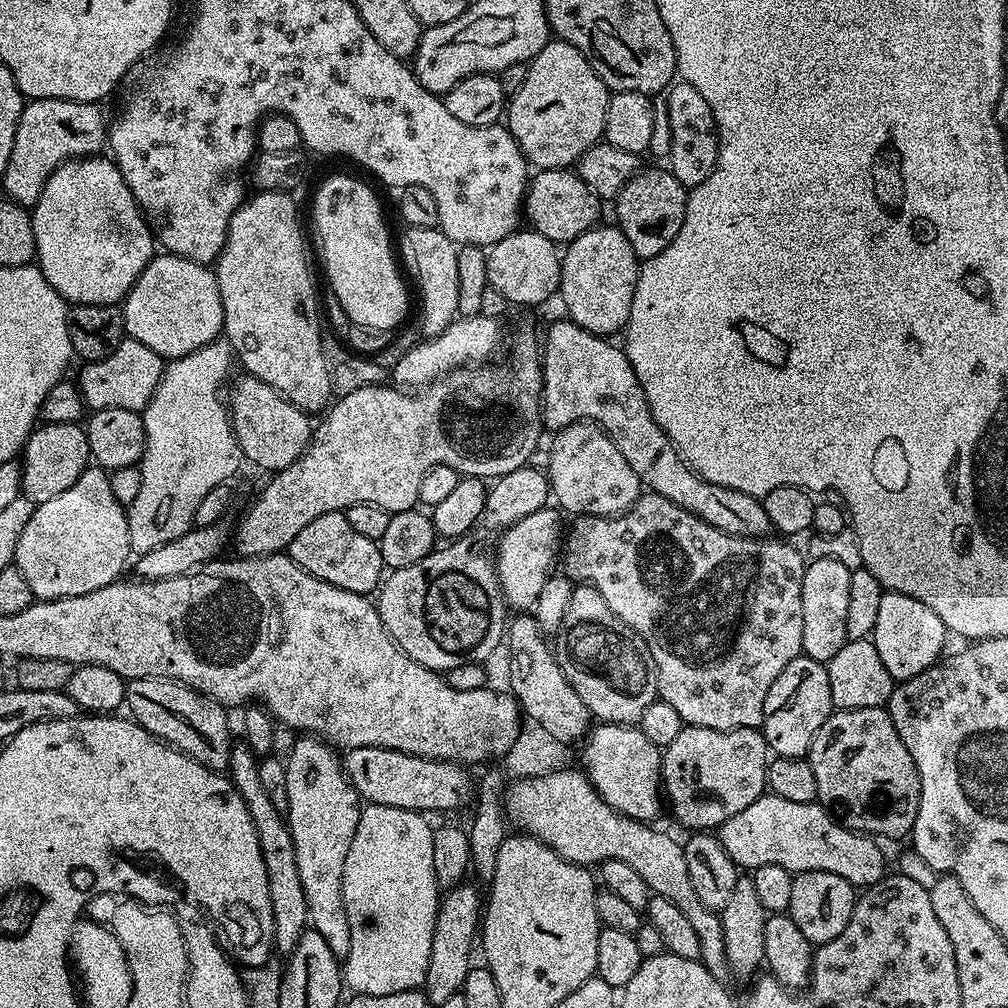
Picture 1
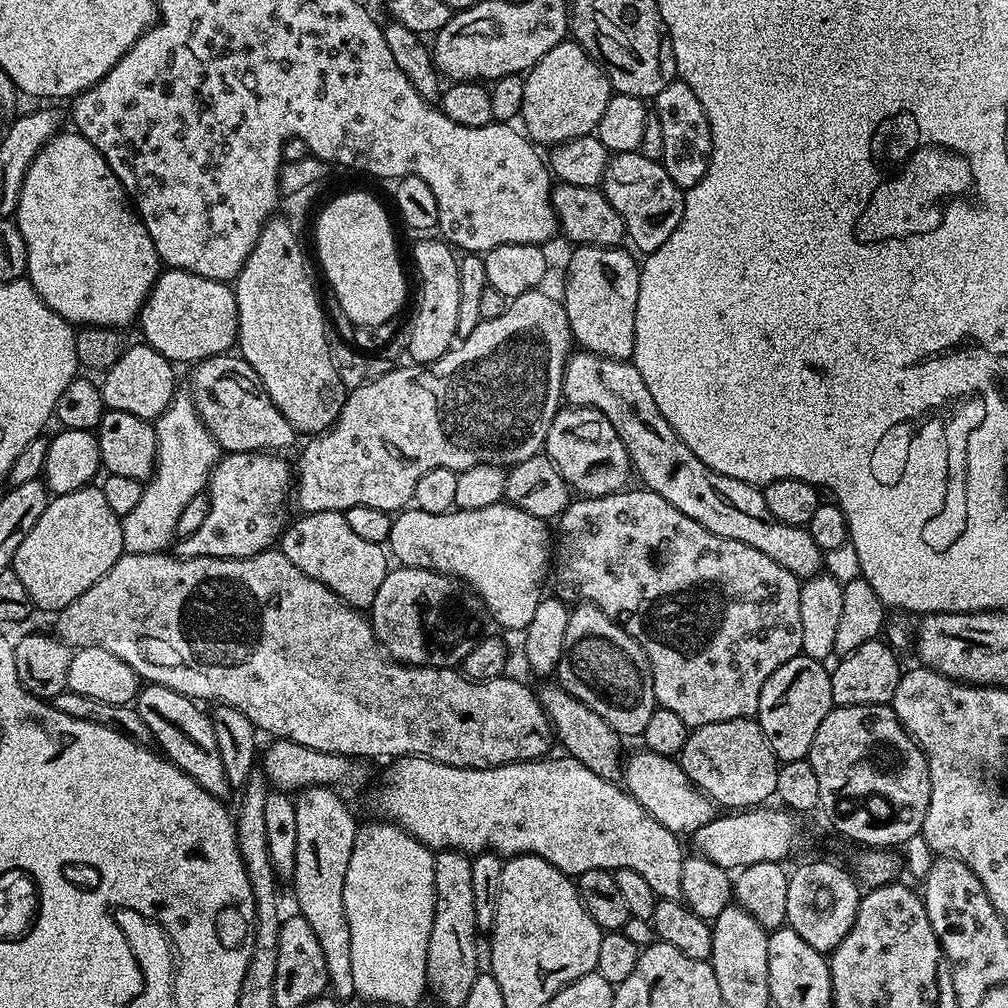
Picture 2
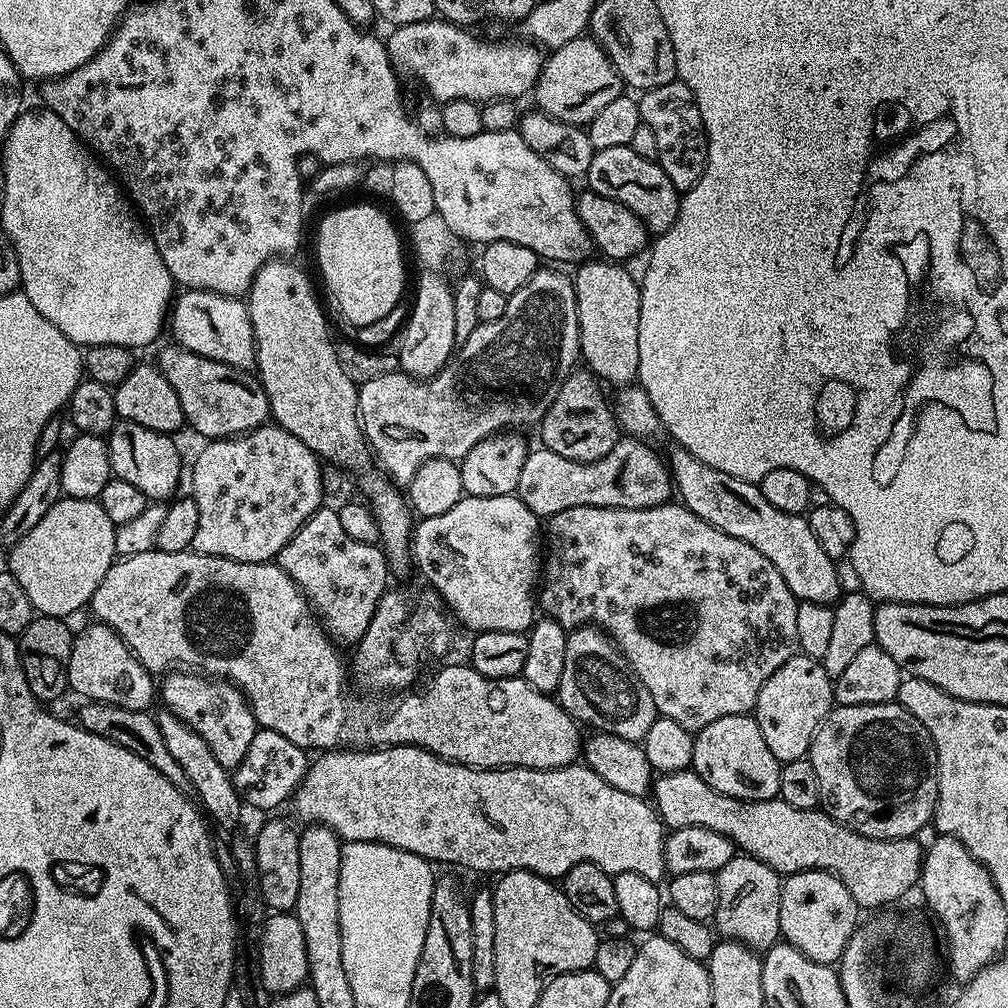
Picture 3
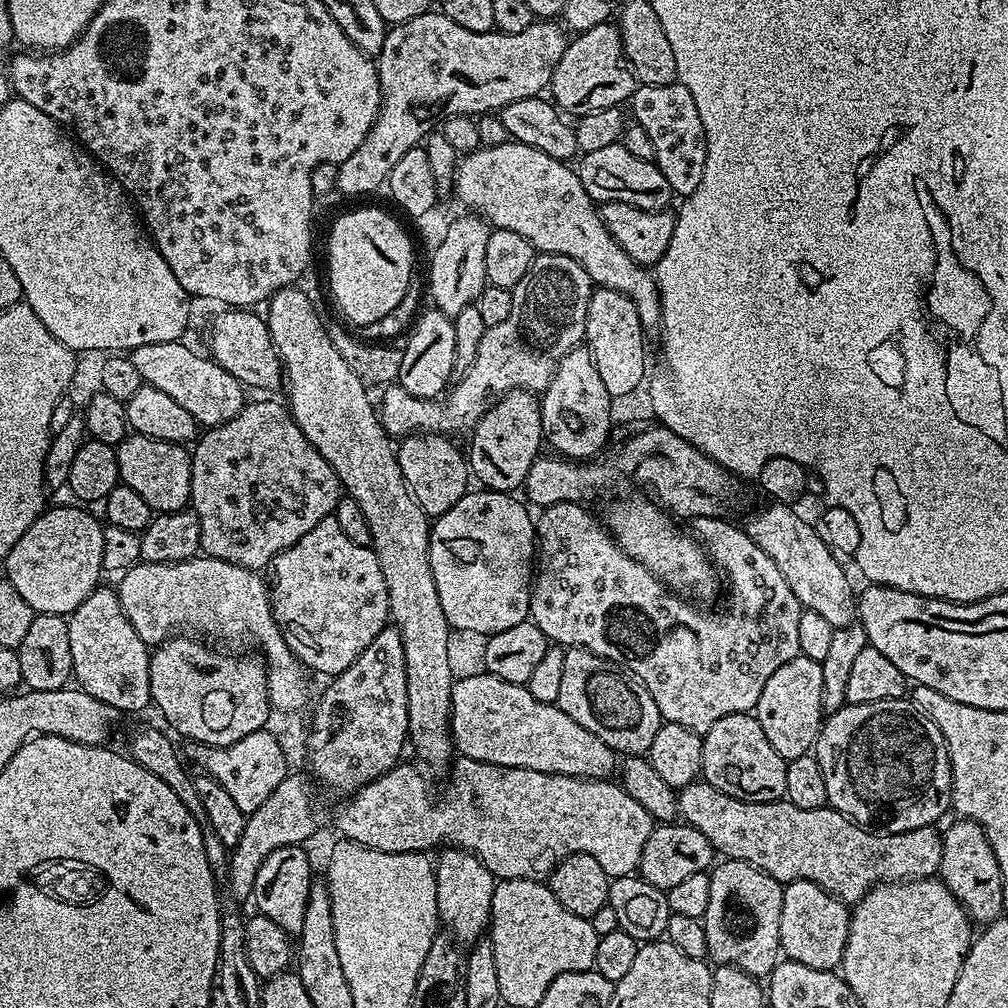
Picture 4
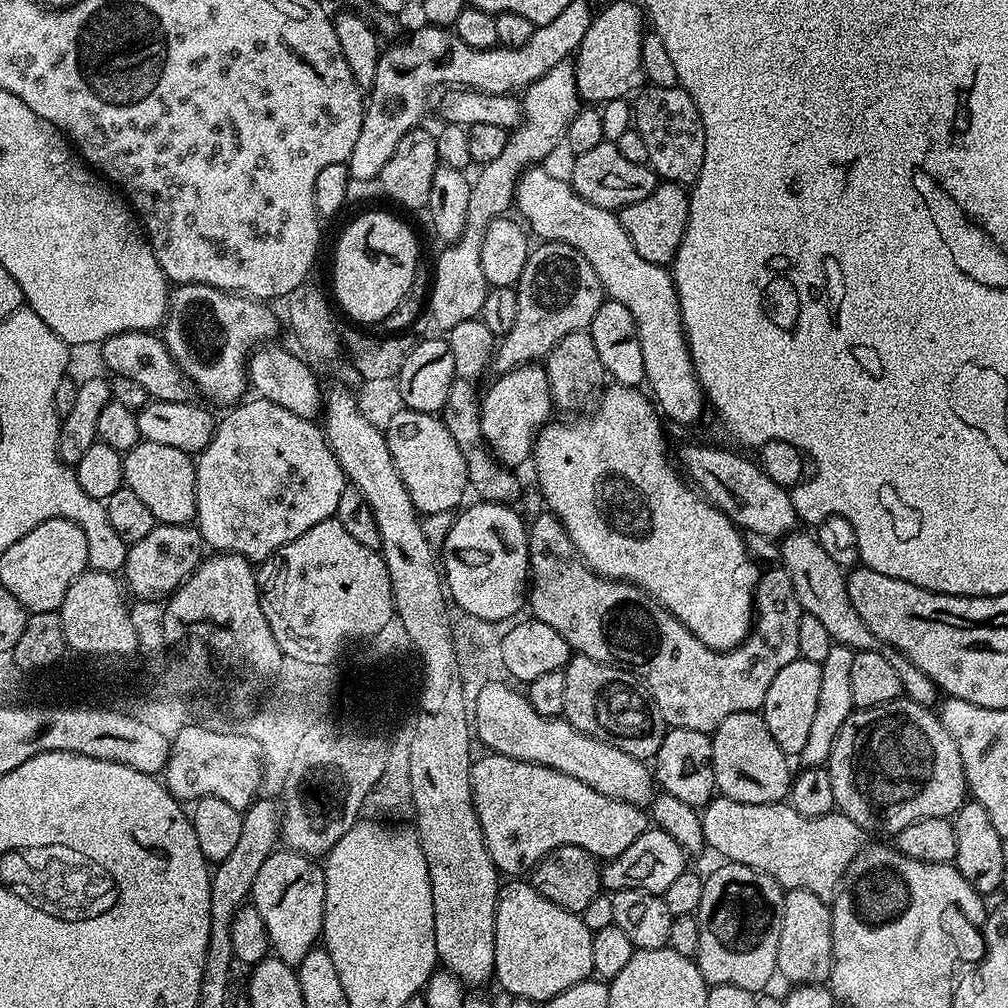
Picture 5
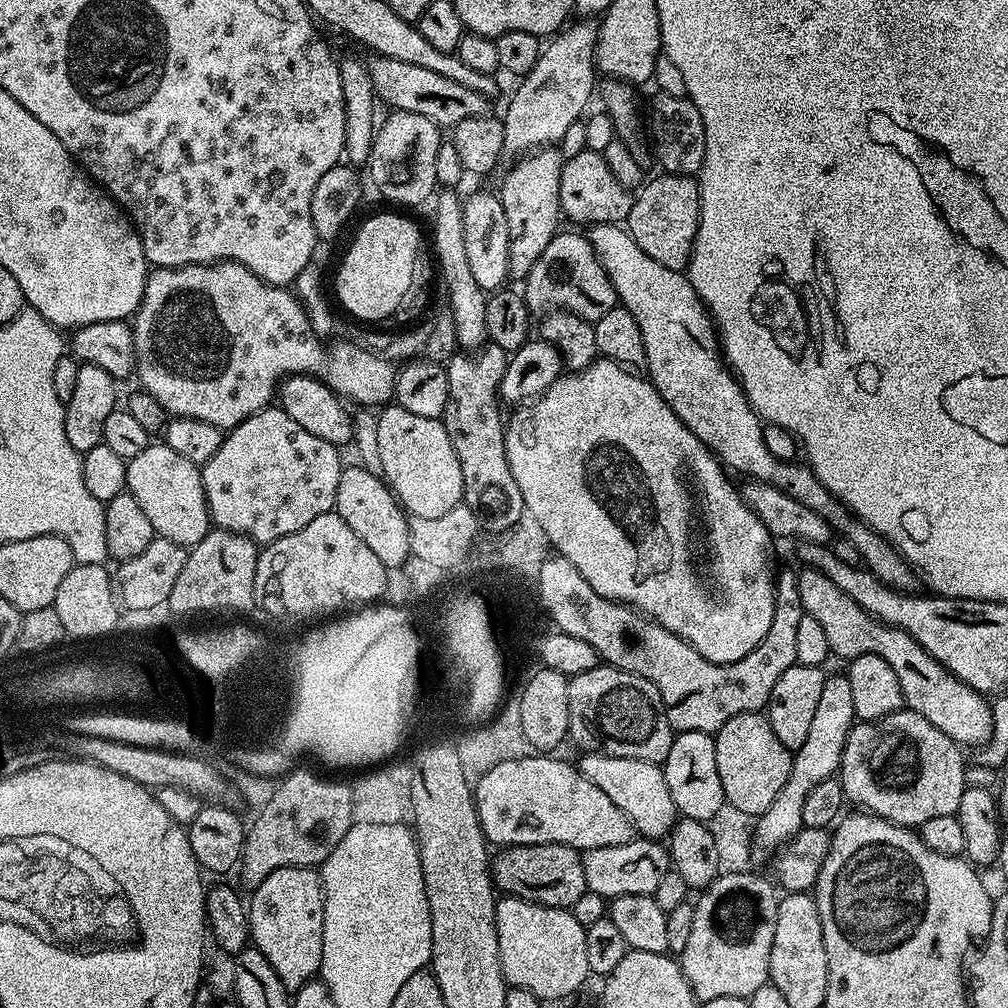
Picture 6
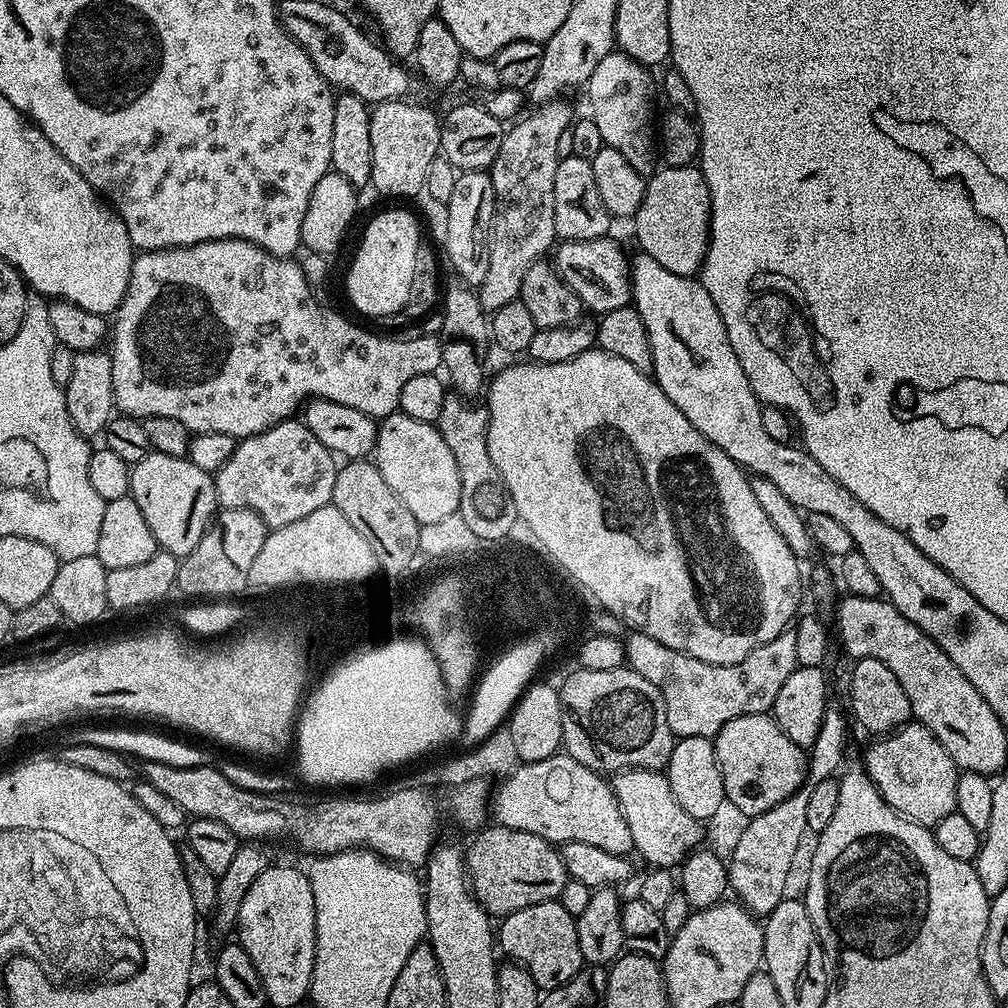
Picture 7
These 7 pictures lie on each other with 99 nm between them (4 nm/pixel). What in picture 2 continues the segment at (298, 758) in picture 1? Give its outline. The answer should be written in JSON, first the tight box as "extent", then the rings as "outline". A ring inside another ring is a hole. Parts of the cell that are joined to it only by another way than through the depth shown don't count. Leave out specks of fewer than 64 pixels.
{"extent":[290,786,358,1001],"outline":[[[328,786],[305,788],[295,797],[298,814],[298,846],[294,858],[294,874],[290,887],[296,891],[299,915],[310,922],[318,946],[322,946],[322,958],[326,958],[328,988],[337,1001],[356,996],[354,970],[350,966],[350,926],[344,905],[346,866],[350,866],[350,854],[354,850],[354,838],[358,823],[350,809],[344,805],[339,791]]]}

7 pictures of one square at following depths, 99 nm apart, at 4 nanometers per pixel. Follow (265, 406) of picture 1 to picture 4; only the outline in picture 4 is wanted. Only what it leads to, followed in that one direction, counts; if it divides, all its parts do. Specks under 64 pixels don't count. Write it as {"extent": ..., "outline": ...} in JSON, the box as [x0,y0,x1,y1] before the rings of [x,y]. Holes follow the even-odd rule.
{"extent":[131,342,246,429],"outline":[[[154,342],[150,346],[138,346],[131,353],[134,367],[138,369],[141,381],[162,390],[162,394],[174,398],[186,414],[196,419],[197,425],[205,429],[217,428],[244,409],[246,389],[223,366],[216,363],[211,355],[199,356],[184,342]]]}

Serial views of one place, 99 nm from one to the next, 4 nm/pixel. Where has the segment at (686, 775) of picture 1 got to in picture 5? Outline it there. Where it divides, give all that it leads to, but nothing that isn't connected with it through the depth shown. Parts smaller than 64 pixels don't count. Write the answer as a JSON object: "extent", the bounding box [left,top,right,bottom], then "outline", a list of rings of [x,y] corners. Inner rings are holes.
{"extent":[711,711,794,804],"outline":[[[759,711],[730,714],[730,718],[726,718],[726,722],[722,722],[715,732],[711,733],[711,738],[712,765],[719,795],[728,796],[734,802],[743,804],[778,804],[787,797],[788,791],[792,788],[794,768],[788,765],[791,764],[789,757],[784,755],[778,742],[774,742]]]}

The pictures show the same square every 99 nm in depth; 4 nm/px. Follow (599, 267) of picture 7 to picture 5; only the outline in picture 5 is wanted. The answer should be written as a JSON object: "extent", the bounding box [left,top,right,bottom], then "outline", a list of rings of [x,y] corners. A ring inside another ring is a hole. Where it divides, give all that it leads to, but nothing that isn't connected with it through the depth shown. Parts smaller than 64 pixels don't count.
{"extent":[494,240,606,373],"outline":[[[549,240],[547,242],[540,242],[529,251],[528,257],[526,258],[526,266],[522,270],[520,275],[520,281],[516,283],[516,297],[518,298],[518,318],[514,318],[514,326],[510,326],[510,334],[499,337],[496,351],[494,353],[494,368],[497,373],[508,372],[512,368],[517,368],[523,364],[530,364],[533,362],[540,362],[547,357],[548,352],[554,347],[559,340],[566,338],[566,334],[571,332],[582,332],[585,331],[591,325],[594,314],[598,314],[598,306],[604,303],[606,299],[606,293],[604,288],[598,282],[598,274],[594,274],[594,266],[590,266],[590,262],[586,262],[586,258],[582,258],[582,254],[578,254],[578,250],[574,246],[566,246],[562,242],[557,240]]]}

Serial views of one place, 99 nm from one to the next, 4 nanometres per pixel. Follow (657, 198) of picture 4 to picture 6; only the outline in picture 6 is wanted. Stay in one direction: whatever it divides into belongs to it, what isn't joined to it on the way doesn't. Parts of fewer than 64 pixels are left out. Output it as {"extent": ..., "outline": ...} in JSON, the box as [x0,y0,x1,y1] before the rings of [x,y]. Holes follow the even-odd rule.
{"extent":[560,150,634,226],"outline":[[[585,150],[582,154],[574,154],[574,158],[570,158],[569,160],[564,160],[560,166],[560,211],[563,213],[565,217],[568,216],[573,220],[573,225],[576,226],[591,226],[593,224],[618,224],[623,225],[625,221],[628,219],[628,215],[630,214],[630,210],[632,209],[632,202],[634,196],[629,189],[624,188],[622,186],[622,182],[618,182],[618,178],[614,178],[614,174],[610,174],[610,166],[606,166],[606,162],[604,161],[603,155],[599,152],[592,152],[589,150]]]}

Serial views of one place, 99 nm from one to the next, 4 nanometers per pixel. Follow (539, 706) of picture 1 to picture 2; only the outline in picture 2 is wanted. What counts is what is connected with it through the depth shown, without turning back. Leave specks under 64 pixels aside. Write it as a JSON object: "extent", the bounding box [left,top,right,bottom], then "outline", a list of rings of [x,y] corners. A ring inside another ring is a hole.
{"extent":[539,686,622,781],"outline":[[[553,686],[553,688],[539,689],[540,705],[544,707],[544,713],[554,729],[555,739],[561,744],[563,751],[572,756],[586,770],[594,770],[598,778],[606,778],[615,781],[622,772],[622,755],[620,756],[620,743],[622,737],[594,710],[590,710],[578,698],[574,698],[565,688]]]}

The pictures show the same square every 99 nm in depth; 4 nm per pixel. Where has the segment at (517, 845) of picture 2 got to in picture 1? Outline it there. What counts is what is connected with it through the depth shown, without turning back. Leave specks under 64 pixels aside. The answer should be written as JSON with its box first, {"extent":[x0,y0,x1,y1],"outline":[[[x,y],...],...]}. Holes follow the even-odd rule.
{"extent":[503,766,730,977],"outline":[[[564,766],[545,776],[513,779],[503,794],[507,823],[523,835],[533,836],[535,840],[550,846],[571,864],[599,866],[605,860],[617,860],[634,866],[634,870],[638,870],[638,874],[642,874],[642,879],[646,881],[649,893],[670,898],[670,902],[674,902],[674,906],[686,914],[702,945],[700,963],[708,967],[710,974],[727,977],[730,965],[726,942],[722,938],[722,922],[717,913],[698,902],[698,894],[686,871],[681,841],[652,828],[656,826],[651,823],[620,815],[596,793],[583,771],[571,772],[569,768]]]}

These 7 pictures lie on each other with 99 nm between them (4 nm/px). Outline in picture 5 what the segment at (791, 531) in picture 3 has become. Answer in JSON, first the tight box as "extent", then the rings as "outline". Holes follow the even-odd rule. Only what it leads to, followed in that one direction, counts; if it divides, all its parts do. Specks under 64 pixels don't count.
{"extent":[778,530,877,650],"outline":[[[797,530],[783,537],[778,544],[778,556],[790,574],[790,582],[801,608],[822,622],[833,642],[853,650],[872,650],[877,647],[875,634],[868,629],[866,622],[862,622],[858,610],[854,610],[850,602],[845,573],[831,558],[826,558],[826,550],[822,550],[815,535],[808,533],[807,536],[803,530]]]}

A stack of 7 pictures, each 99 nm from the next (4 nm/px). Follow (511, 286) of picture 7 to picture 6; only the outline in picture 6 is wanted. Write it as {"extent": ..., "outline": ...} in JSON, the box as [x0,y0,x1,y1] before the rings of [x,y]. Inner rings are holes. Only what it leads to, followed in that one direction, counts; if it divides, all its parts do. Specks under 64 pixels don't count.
{"extent":[498,147,562,282],"outline":[[[555,147],[539,149],[523,158],[504,176],[498,187],[502,210],[506,210],[508,223],[508,274],[517,282],[527,277],[528,271],[538,262],[542,250],[550,246],[557,232],[561,231],[560,166],[562,157]]]}

